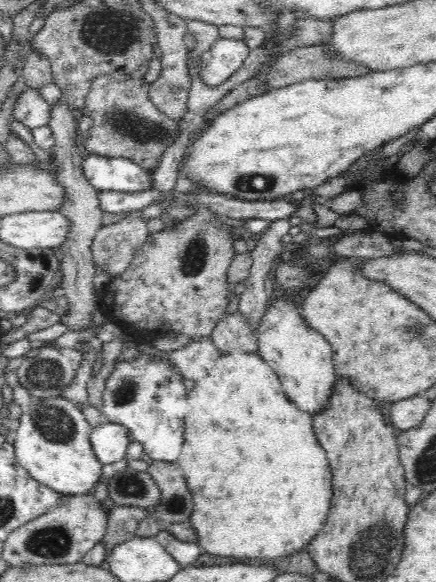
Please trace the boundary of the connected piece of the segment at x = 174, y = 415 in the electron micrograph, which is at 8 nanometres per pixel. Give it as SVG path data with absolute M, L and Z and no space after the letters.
M148 343L139 347L136 359L115 361L115 368L105 382L101 414L104 421L128 428L131 436L143 445L144 454L153 461L176 462L184 441L188 391L180 371L161 355Z

